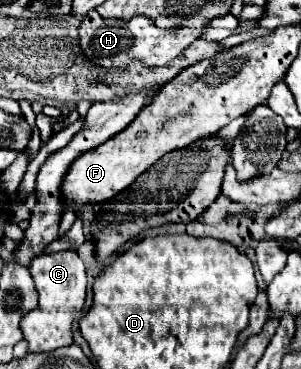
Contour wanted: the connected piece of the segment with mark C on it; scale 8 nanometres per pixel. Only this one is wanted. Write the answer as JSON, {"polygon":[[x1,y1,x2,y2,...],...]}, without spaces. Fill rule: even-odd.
{"polygon":[[73,250,57,254,41,254,33,258,29,270,31,276,35,278,35,286,39,292,37,308,21,318,21,330,23,338,29,344,29,352,53,352,57,348,73,344,71,324,75,316,83,310,85,290,87,290,87,274,83,260]]}

